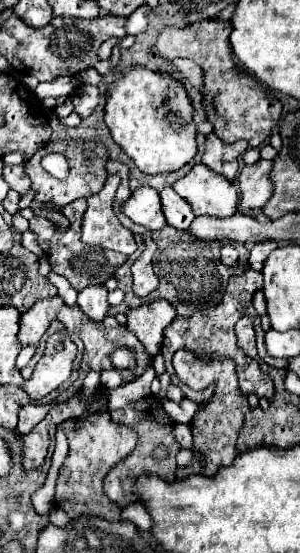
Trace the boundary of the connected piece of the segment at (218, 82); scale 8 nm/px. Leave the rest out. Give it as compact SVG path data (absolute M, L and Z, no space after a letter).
M214 19L198 21L184 27L166 27L156 43L154 49L164 59L189 58L204 71L204 91L202 91L202 105L206 111L206 119L214 125L214 133L224 143L236 143L246 139L250 147L260 147L268 141L272 129L280 121L282 103L264 91L264 87L248 75L230 53L230 23L220 23Z

